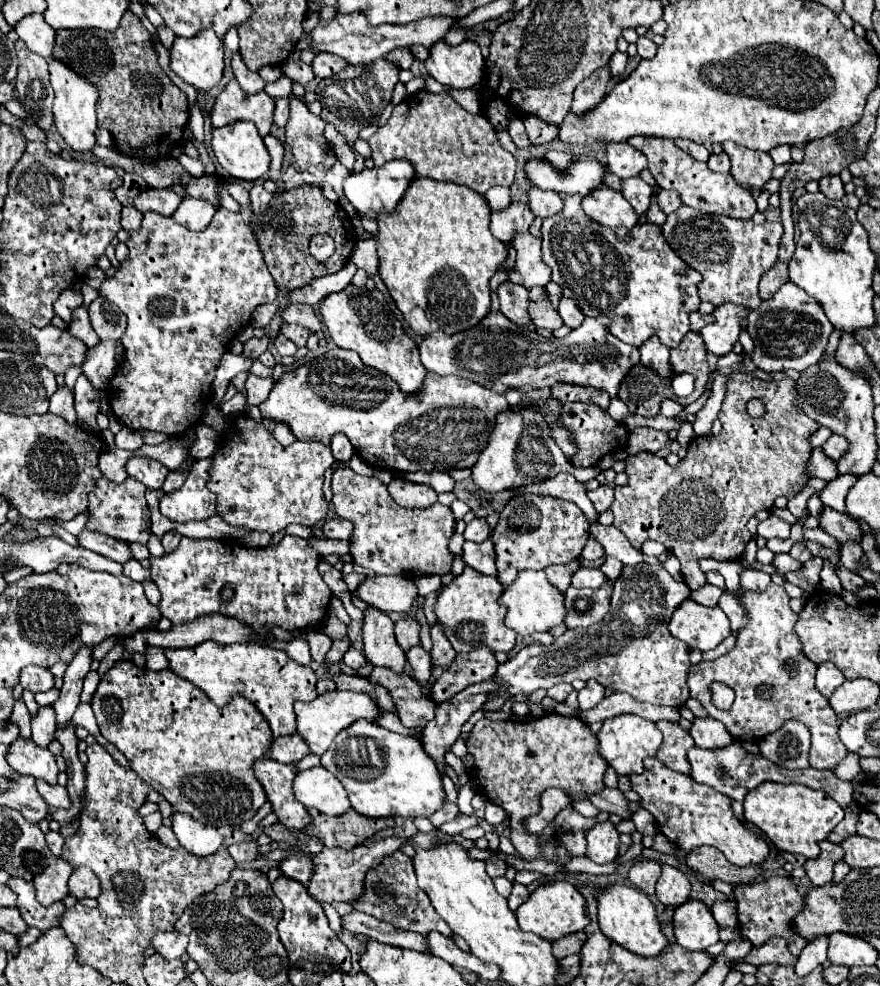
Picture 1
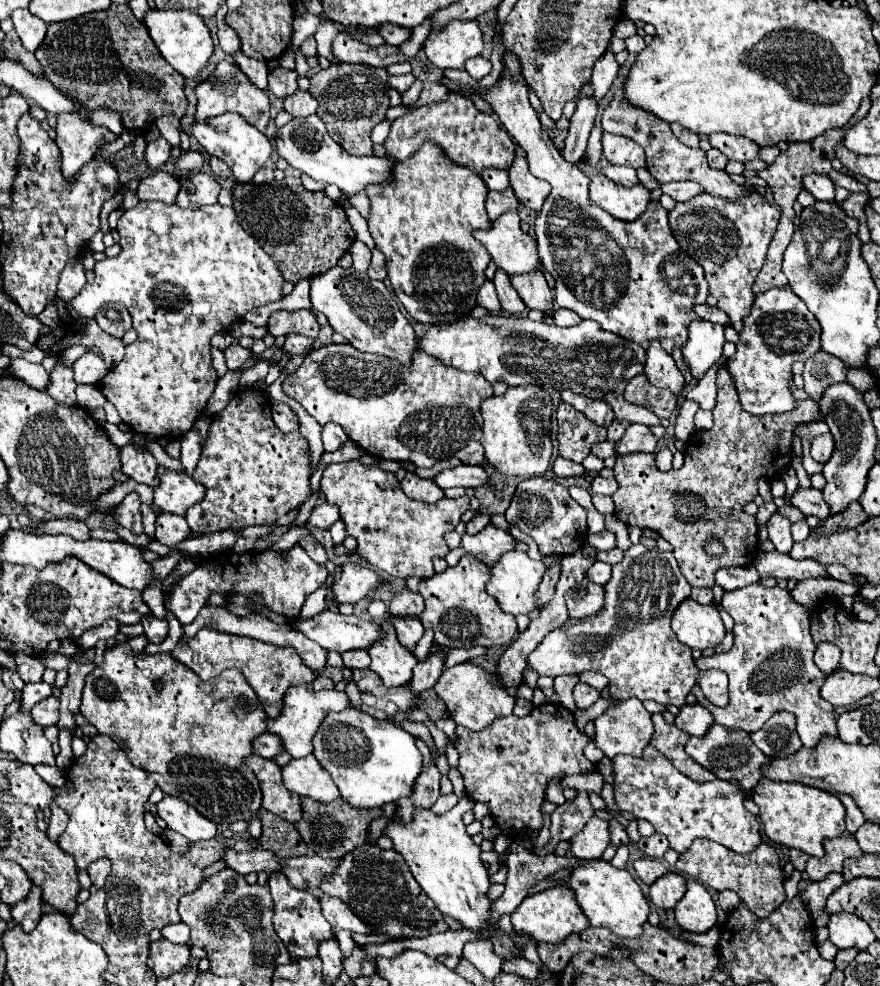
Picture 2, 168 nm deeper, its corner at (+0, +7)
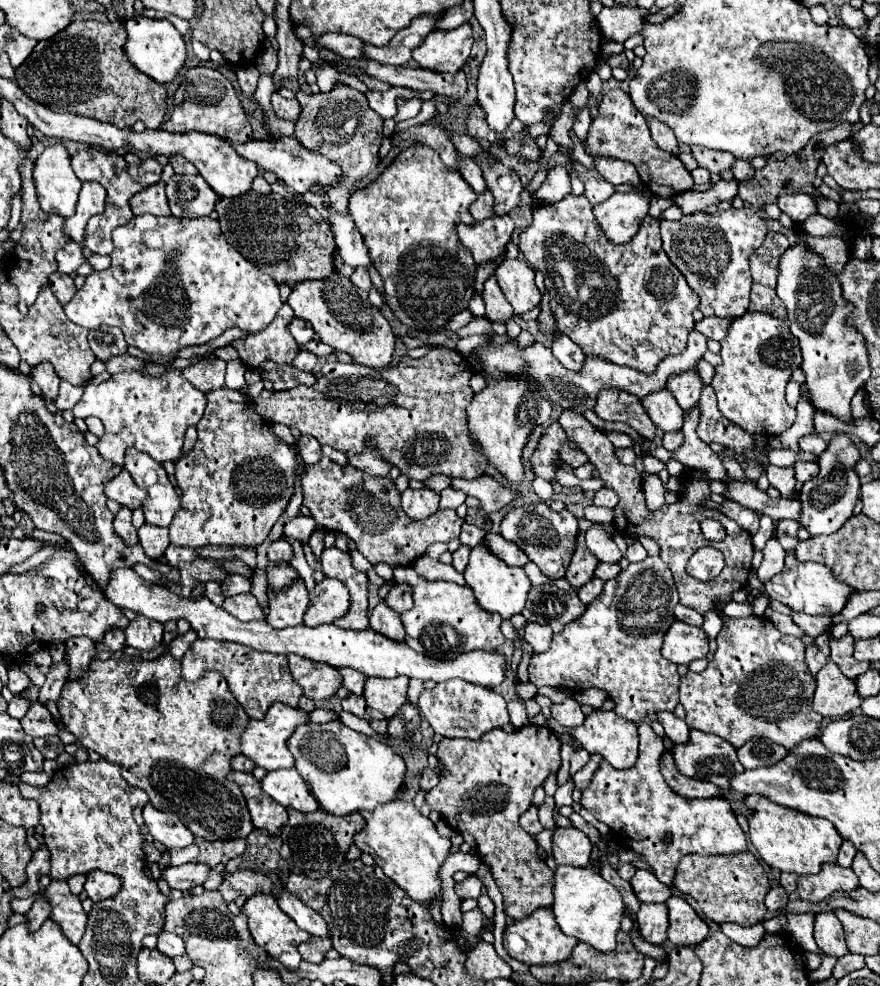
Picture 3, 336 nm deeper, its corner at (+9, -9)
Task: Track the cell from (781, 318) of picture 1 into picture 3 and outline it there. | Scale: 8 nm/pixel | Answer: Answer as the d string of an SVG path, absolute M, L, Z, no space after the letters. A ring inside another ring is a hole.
M746 312L744 316L732 320L726 338L720 342L722 364L716 366L716 374L712 378L712 388L718 398L718 410L744 432L776 436L788 430L796 418L796 410L786 402L786 384L796 368L800 368L802 352L798 340L790 334L786 322L776 320L774 316L764 316L764 312Z

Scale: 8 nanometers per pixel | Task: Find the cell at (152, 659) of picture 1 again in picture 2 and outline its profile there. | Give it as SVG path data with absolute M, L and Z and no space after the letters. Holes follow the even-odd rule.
M153 614L145 616L145 620L141 620L143 628L145 628L145 638L151 644L161 644L167 636L167 620L159 620Z

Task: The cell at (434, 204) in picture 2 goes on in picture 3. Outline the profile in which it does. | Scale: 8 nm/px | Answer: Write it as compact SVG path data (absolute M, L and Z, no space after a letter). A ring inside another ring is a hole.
M412 144L394 158L394 162L366 188L352 192L348 212L352 214L358 232L370 250L374 268L380 272L386 288L386 304L392 308L396 318L416 330L426 326L442 326L454 314L462 312L474 296L474 274L476 262L472 254L460 244L456 236L456 224L474 224L468 208L476 200L472 186L450 170L438 156L436 150L424 144Z

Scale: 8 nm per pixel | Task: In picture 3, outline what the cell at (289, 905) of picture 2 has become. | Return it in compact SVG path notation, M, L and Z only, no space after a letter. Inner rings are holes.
M254 894L246 900L246 904L242 906L244 916L248 918L248 930L254 938L254 942L264 948L268 952L268 956L276 958L286 970L296 970L300 964L300 952L298 952L298 944L304 940L310 940L310 934L300 930L296 926L296 922L292 922L292 918L288 918L276 904L276 898L272 894Z

